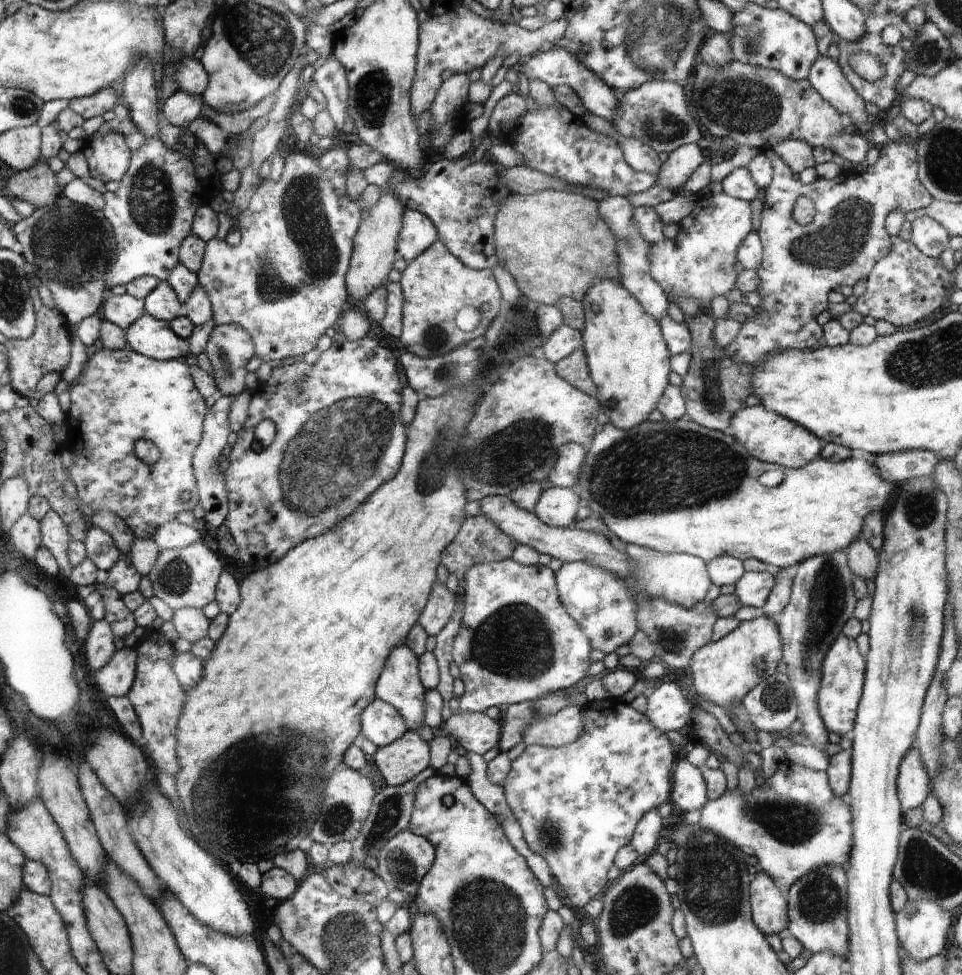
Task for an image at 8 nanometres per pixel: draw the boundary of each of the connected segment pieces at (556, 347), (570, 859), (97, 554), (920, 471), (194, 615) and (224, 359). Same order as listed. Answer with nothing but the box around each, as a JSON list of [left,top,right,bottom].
[[544,324,583,363],[502,700,677,907],[85,525,125,572],[874,449,938,485],[174,607,211,644],[206,323,254,395]]

